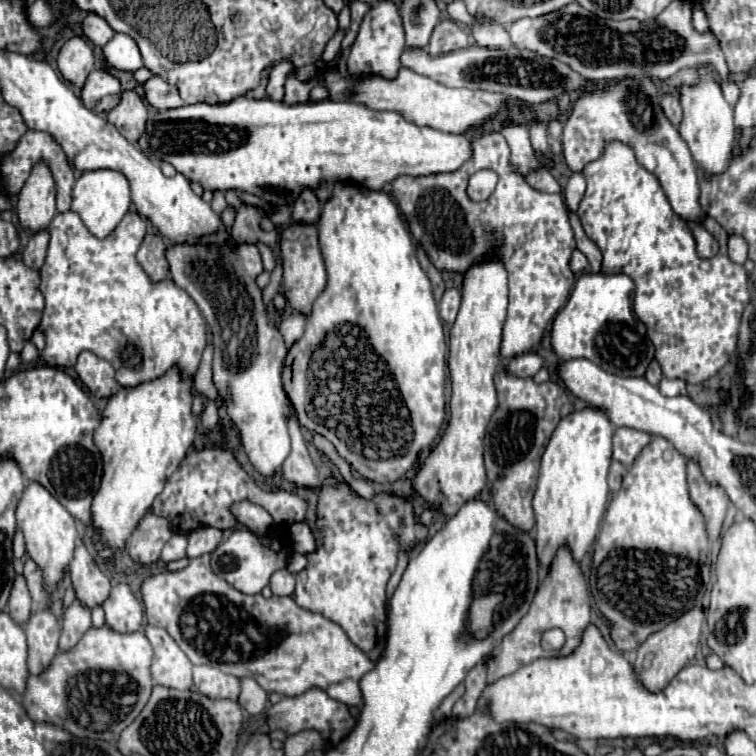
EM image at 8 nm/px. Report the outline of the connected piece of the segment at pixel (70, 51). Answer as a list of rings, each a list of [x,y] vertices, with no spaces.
[[[84,37],[68,40],[58,56],[58,70],[70,84],[82,88],[86,76],[94,70],[93,48]]]

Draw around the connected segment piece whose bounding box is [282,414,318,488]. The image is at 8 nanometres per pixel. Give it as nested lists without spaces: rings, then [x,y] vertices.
[[[292,414],[288,416],[288,430],[290,430],[290,438],[292,438],[292,450],[290,450],[290,456],[282,464],[282,474],[288,482],[292,482],[296,486],[316,488],[318,486],[316,466],[310,460],[306,440]]]

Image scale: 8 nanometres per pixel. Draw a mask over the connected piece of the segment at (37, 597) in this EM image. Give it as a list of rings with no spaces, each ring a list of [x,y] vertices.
[[[26,560],[24,562],[24,568],[22,568],[22,576],[28,584],[28,590],[30,590],[30,596],[32,600],[38,604],[38,606],[46,606],[48,604],[48,596],[44,594],[44,588],[42,588],[42,570],[36,566],[34,560]]]

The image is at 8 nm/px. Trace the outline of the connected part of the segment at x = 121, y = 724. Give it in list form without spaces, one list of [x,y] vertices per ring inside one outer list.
[[[102,626],[100,630],[90,628],[78,642],[78,646],[68,652],[60,652],[46,672],[42,672],[40,676],[28,676],[28,688],[24,692],[22,704],[34,722],[56,724],[78,738],[116,742],[120,732],[136,720],[136,716],[150,698],[150,692],[154,688],[150,676],[150,662],[152,648],[144,632],[120,634],[108,626]]]

